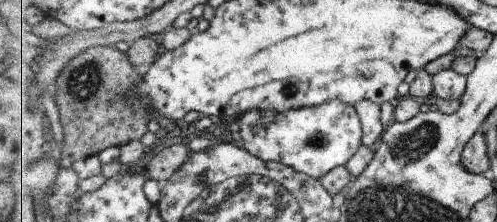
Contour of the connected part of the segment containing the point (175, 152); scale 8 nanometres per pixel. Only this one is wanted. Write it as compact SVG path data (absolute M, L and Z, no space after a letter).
M174 144L153 155L147 161L151 179L166 184L169 179L191 158L192 151L188 145Z

